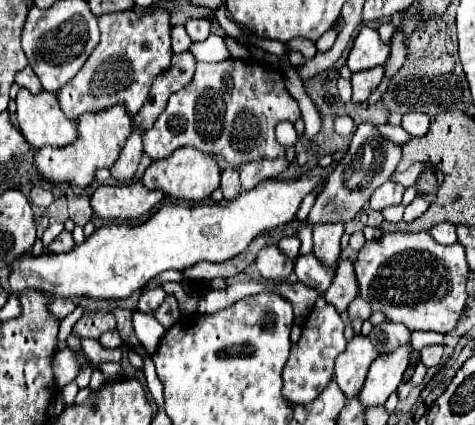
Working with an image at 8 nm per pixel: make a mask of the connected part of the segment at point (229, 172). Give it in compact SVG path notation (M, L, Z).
M234 168L222 170L220 190L224 192L224 200L232 200L232 194L242 192L242 186L240 186L240 180L238 180L238 170L234 170Z

